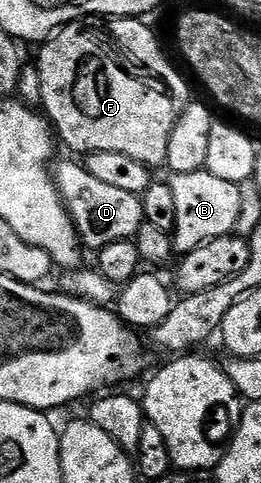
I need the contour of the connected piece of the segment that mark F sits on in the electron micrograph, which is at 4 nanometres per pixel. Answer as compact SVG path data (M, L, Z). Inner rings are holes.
M90 16L82 20L73 20L71 24L64 25L43 45L40 52L38 67L41 76L42 90L42 112L50 121L59 143L64 144L72 152L87 154L98 150L114 150L114 154L127 154L129 158L134 158L134 162L142 162L146 167L156 170L158 166L167 165L168 151L170 150L170 136L182 110L190 103L188 96L188 84L180 77L180 72L168 61L166 53L160 49L160 40L144 25L145 21L140 18L105 18L103 16Z

